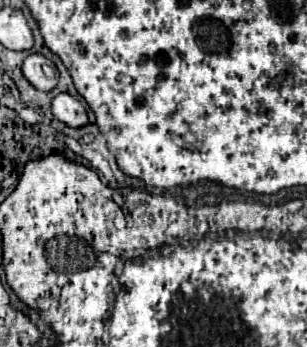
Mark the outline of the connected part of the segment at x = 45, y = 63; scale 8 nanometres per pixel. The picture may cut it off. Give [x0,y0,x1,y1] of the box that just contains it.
[22,54,58,90]

